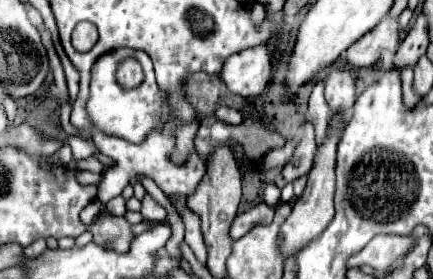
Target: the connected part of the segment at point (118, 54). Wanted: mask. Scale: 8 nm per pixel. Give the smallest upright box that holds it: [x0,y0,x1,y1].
[87,50,169,142]

